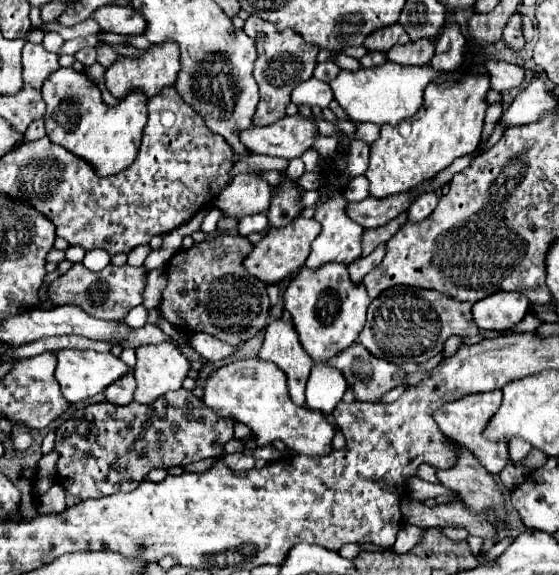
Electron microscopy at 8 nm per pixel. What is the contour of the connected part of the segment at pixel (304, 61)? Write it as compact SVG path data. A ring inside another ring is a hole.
M249 16L245 26L243 26L245 34L255 42L257 48L257 64L255 64L255 80L259 84L259 92L261 92L261 100L257 106L257 112L253 116L253 124L255 126L269 126L275 124L277 120L287 116L287 106L291 104L291 90L309 80L313 76L315 64L317 64L317 52L319 48L315 44L305 42L297 32L293 30L285 30L285 32L277 32L273 28L273 24L257 18L257 16Z

